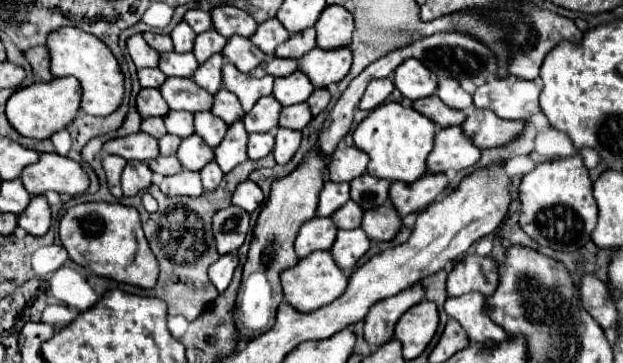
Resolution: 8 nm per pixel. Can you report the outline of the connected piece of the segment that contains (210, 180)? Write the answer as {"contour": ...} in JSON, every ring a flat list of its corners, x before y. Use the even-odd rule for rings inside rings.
{"contour":[[212,161,212,163,208,163,208,165,202,169,200,177,202,177,202,187,204,187,204,191,214,191,214,189,220,185,224,173,222,173,220,167]]}

